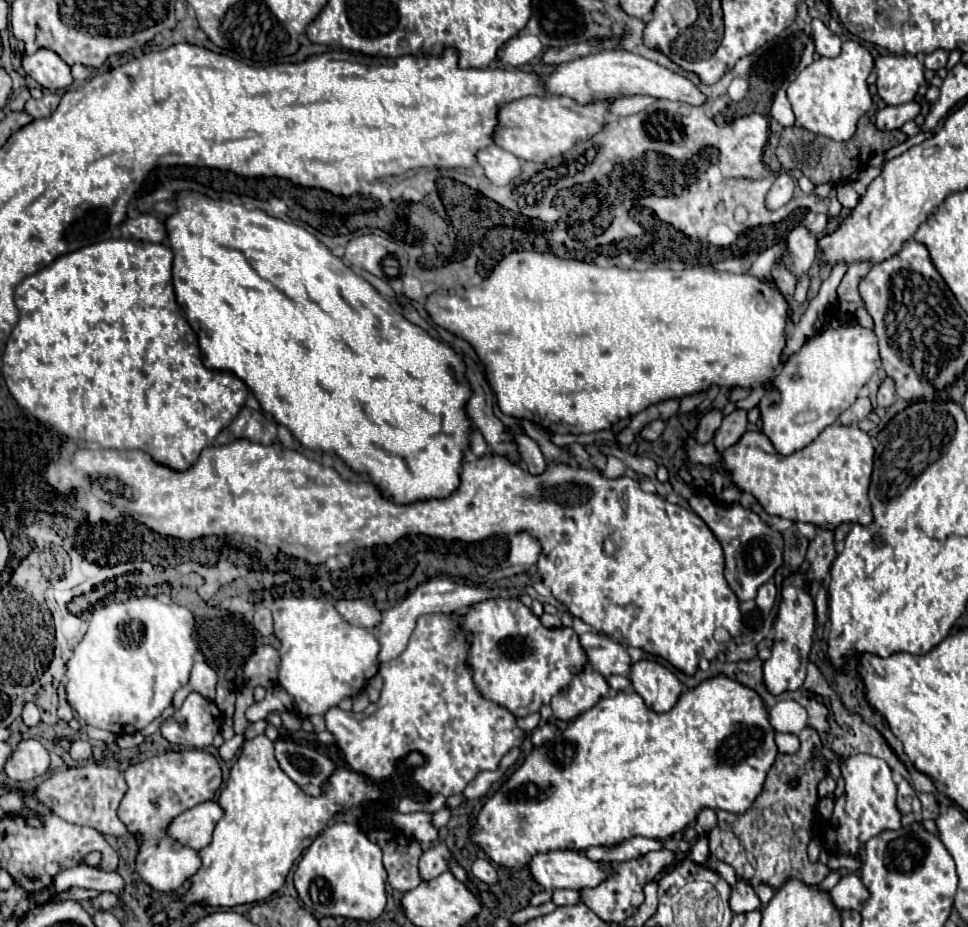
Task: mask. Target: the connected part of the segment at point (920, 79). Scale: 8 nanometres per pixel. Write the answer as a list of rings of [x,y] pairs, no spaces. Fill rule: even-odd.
[[[888,54],[874,62],[878,74],[878,96],[888,106],[914,100],[920,84],[924,84],[924,66],[912,54]]]

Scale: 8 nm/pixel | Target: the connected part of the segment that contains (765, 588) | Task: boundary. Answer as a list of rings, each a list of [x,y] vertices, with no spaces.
[[[774,580],[762,584],[760,590],[758,590],[758,596],[756,596],[758,608],[760,608],[762,612],[770,612],[772,606],[774,606],[774,602],[776,602],[776,596],[778,596],[778,590],[776,590],[776,586],[774,586]]]

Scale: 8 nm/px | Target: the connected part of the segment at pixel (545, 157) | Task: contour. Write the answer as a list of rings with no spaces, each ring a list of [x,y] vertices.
[[[548,96],[548,98],[520,98],[506,104],[500,110],[498,126],[494,142],[518,156],[520,160],[532,162],[548,162],[554,156],[560,156],[574,148],[580,142],[590,140],[598,132],[606,128],[606,118],[610,114],[610,106],[616,98],[596,100],[590,104],[578,104],[566,96]]]

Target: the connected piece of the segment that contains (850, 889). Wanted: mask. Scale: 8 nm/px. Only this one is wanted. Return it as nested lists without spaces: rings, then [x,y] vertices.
[[[856,874],[840,878],[840,882],[830,890],[830,900],[838,910],[862,910],[866,898],[866,888]]]

